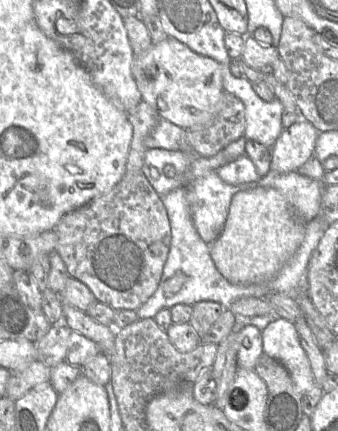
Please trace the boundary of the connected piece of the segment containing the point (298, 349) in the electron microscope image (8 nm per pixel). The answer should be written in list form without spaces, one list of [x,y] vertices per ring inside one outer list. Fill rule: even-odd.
[[[277,317],[262,331],[262,343],[263,353],[285,367],[300,395],[313,386],[310,362],[300,344],[294,322]]]

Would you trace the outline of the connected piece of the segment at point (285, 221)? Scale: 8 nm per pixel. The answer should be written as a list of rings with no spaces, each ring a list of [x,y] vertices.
[[[258,186],[239,191],[232,198],[221,234],[208,244],[210,256],[218,271],[231,283],[267,281],[278,273],[302,244],[306,225],[276,189]]]

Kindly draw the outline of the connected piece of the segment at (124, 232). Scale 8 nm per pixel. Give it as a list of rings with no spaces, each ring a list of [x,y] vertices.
[[[143,171],[125,172],[108,192],[65,214],[53,228],[57,236],[56,252],[71,277],[83,282],[98,302],[113,309],[137,310],[156,291],[171,245],[167,210]]]

